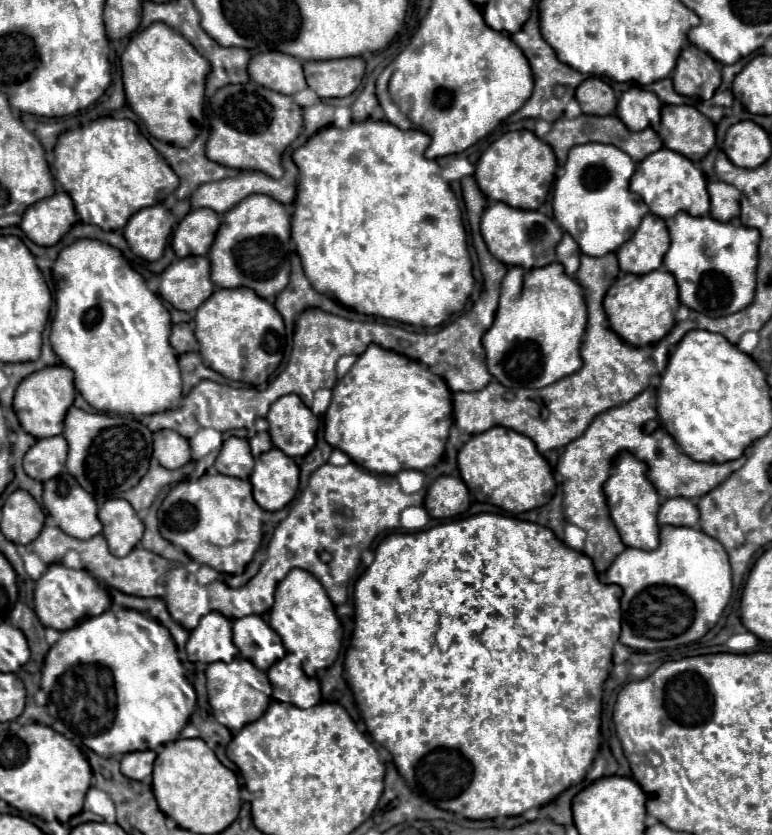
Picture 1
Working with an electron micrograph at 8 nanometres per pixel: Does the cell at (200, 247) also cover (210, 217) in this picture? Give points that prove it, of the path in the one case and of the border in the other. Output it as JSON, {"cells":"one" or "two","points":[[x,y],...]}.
{"cells":"one","points":[[196,240]]}

